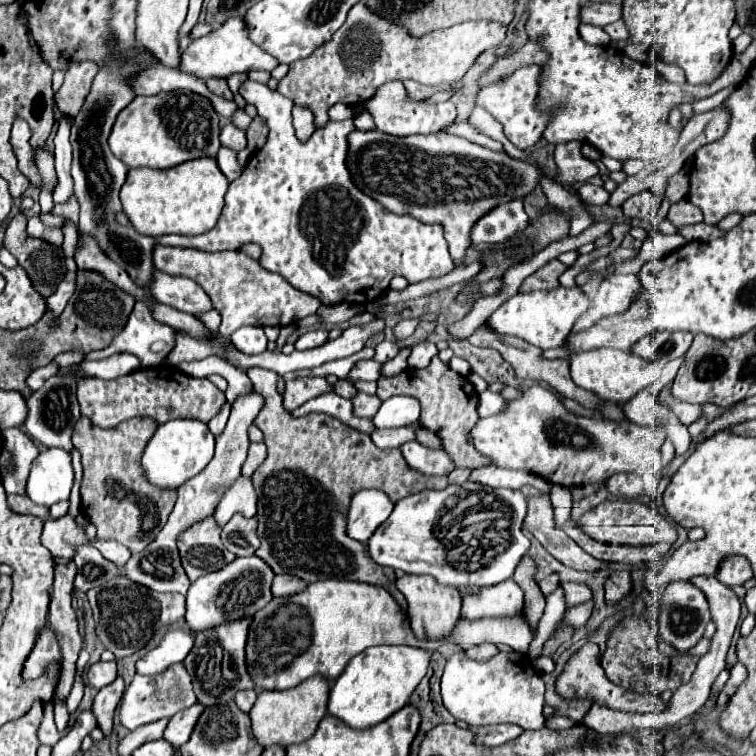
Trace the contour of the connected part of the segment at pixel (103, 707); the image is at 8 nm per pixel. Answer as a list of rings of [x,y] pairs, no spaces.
[[[118,676],[112,684],[104,686],[94,698],[92,712],[94,712],[96,724],[98,724],[98,728],[102,730],[104,736],[112,734],[114,712],[116,712],[116,706],[120,702],[120,698],[122,698],[122,692],[124,692],[124,680]]]

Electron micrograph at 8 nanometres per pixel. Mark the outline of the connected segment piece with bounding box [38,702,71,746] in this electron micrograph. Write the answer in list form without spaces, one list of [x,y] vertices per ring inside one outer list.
[[[50,702],[44,704],[44,720],[40,724],[40,730],[38,730],[38,738],[42,744],[46,746],[54,746],[60,738],[66,736],[71,730],[71,726],[68,726],[63,732],[56,730],[56,724],[54,724],[54,712],[52,712],[52,706]]]

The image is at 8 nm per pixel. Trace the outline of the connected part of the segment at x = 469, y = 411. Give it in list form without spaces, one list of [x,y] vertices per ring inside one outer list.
[[[438,356],[432,358],[432,362],[422,368],[422,370],[402,370],[402,374],[396,374],[392,378],[380,378],[378,380],[378,392],[376,396],[380,400],[386,400],[390,396],[404,394],[404,396],[414,396],[420,400],[422,412],[420,412],[420,426],[438,434],[444,452],[450,456],[456,468],[478,468],[478,466],[488,466],[488,458],[484,458],[468,440],[466,434],[472,430],[472,426],[478,422],[478,394],[474,386],[454,370],[450,370],[446,364],[440,362]]]

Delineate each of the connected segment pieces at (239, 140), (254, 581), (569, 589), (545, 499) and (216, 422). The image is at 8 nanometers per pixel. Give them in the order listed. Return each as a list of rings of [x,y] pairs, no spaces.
[[[232,123],[222,128],[222,134],[219,136],[222,145],[232,148],[239,152],[247,147],[246,132],[238,129]]]
[[[256,556],[236,558],[232,564],[224,566],[224,570],[200,576],[192,582],[186,594],[186,624],[192,632],[202,632],[220,622],[232,622],[244,616],[254,616],[272,600],[272,570],[266,562],[260,562]]]
[[[575,582],[561,583],[564,590],[564,600],[566,600],[566,608],[574,608],[578,604],[584,604],[592,598],[592,592],[588,586]]]
[[[548,494],[528,498],[528,518],[524,526],[540,540],[540,544],[564,566],[580,572],[598,572],[606,564],[586,554],[572,538],[568,538],[554,522],[554,508]]]
[[[226,402],[226,404],[220,408],[220,412],[208,422],[208,426],[210,426],[210,430],[212,430],[214,436],[220,436],[220,430],[224,430],[226,420],[228,420],[228,414],[230,414],[230,402]]]

